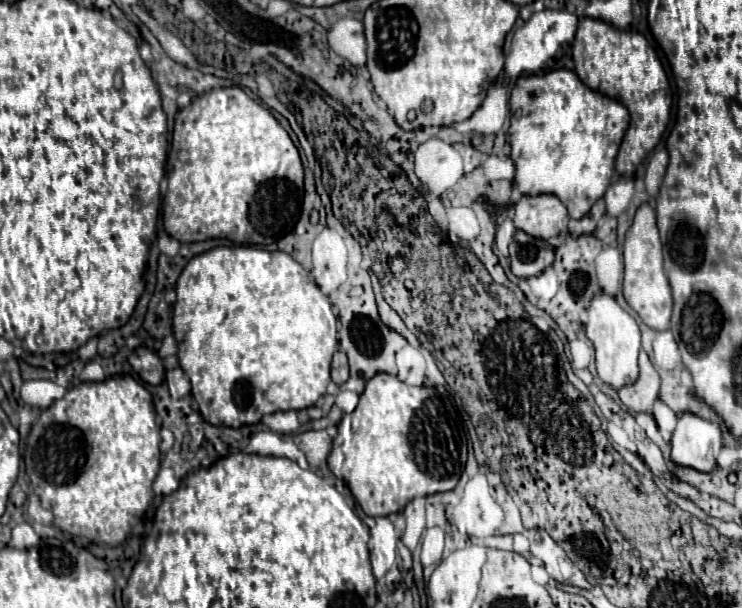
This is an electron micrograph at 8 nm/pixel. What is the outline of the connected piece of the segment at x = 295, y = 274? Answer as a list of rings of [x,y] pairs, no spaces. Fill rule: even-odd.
[[[252,246],[212,248],[184,266],[176,282],[176,294],[172,333],[178,342],[178,362],[192,382],[192,396],[208,424],[254,426],[266,414],[308,408],[324,394],[330,382],[332,354],[338,350],[336,316],[328,296],[320,292],[310,272],[290,254],[272,254]]]

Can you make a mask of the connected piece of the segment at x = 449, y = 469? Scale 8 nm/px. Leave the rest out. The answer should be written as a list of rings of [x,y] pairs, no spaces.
[[[376,374],[374,378],[370,378],[370,382],[366,382],[366,390],[360,394],[358,406],[350,414],[346,414],[338,424],[338,436],[334,438],[332,450],[328,454],[328,468],[332,470],[332,474],[340,480],[344,480],[352,492],[352,496],[356,498],[356,502],[360,504],[360,508],[364,510],[364,514],[368,516],[388,516],[388,514],[394,514],[394,512],[402,512],[406,502],[410,502],[412,498],[416,496],[428,496],[428,494],[436,494],[436,492],[448,492],[452,490],[460,476],[462,476],[462,470],[464,470],[464,464],[466,464],[466,432],[464,432],[464,424],[462,424],[462,416],[458,412],[458,408],[446,400],[442,400],[442,396],[434,390],[434,388],[426,388],[426,386],[408,386],[404,382],[400,382],[396,376],[390,376],[390,374]]]

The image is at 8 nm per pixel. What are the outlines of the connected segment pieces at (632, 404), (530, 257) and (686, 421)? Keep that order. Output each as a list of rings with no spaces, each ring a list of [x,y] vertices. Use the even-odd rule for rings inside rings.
[[[640,350],[640,374],[638,382],[630,386],[622,386],[618,390],[618,396],[624,406],[632,412],[652,412],[652,404],[658,398],[660,388],[660,376],[654,370],[652,362],[648,360],[646,350]]]
[[[518,230],[510,244],[510,268],[518,278],[530,278],[540,274],[546,266],[554,262],[554,248]]]
[[[686,412],[678,416],[670,446],[676,464],[710,472],[716,468],[716,456],[722,448],[722,432],[716,422]]]

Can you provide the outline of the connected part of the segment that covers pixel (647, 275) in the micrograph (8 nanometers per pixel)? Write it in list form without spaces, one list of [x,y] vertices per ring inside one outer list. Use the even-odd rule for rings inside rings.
[[[642,204],[636,210],[634,222],[626,232],[624,242],[624,298],[642,318],[642,322],[654,330],[668,330],[668,318],[672,316],[672,292],[662,266],[662,244],[656,228],[656,212]]]

